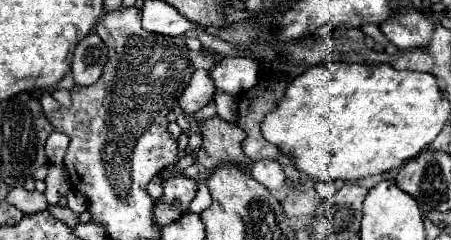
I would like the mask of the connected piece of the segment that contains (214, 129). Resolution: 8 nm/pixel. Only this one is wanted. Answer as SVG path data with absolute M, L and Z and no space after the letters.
M218 116L202 122L204 144L198 150L198 162L208 170L216 170L224 164L250 166L250 158L242 152L242 140L246 132L236 124L230 124Z

